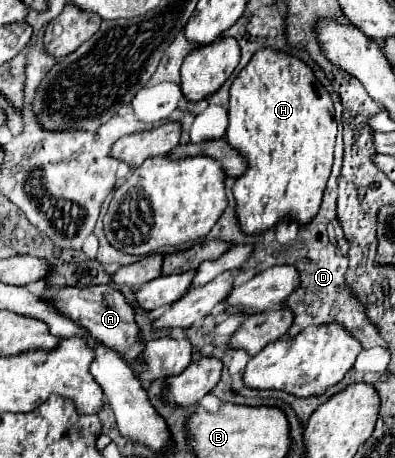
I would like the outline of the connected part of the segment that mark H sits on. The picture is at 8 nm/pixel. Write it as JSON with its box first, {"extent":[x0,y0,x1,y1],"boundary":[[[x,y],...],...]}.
{"extent":[227,48,337,232],"boundary":[[[261,48],[237,74],[229,96],[227,142],[249,162],[247,172],[233,184],[243,232],[263,232],[285,216],[295,216],[299,224],[311,222],[331,172],[337,134],[327,88],[303,60],[275,48]]]}

